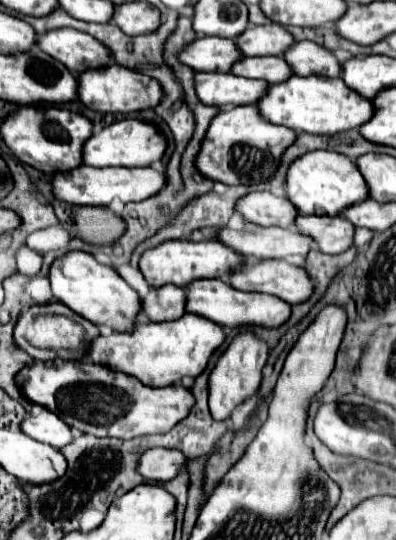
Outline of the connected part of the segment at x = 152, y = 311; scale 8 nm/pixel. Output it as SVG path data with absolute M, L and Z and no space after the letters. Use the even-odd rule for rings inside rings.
M162 285L158 289L150 289L146 297L142 297L142 313L150 321L172 321L184 315L184 289L176 285Z

